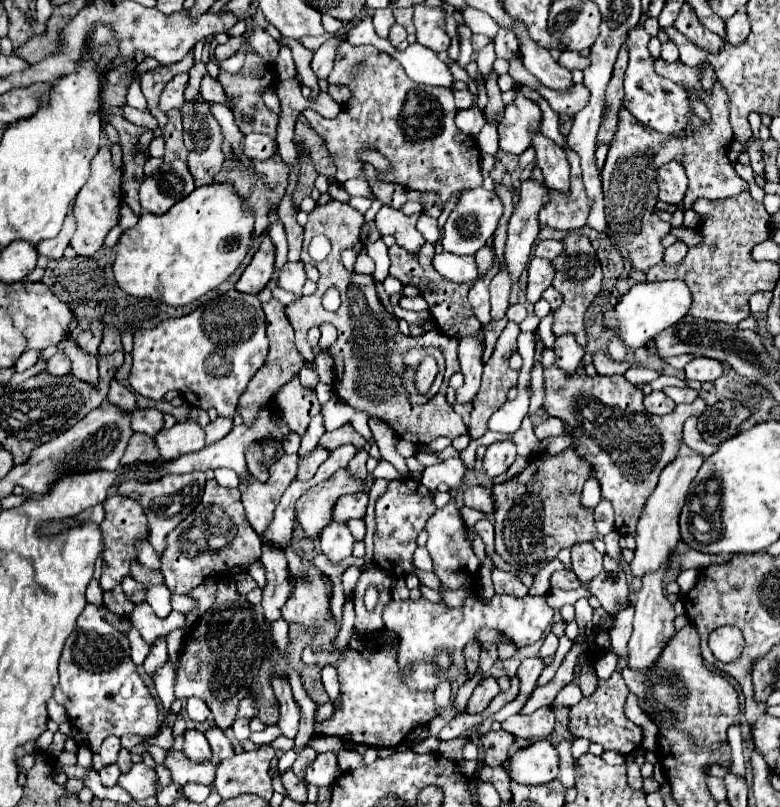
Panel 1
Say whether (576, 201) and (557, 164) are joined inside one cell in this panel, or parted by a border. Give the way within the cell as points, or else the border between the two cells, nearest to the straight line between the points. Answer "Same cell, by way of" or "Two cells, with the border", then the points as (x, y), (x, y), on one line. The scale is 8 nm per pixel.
Two cells, with the border (545, 183), (550, 188), (553, 188), (558, 192), (564, 194), (568, 193), (570, 165), (567, 160), (567, 156), (565, 154), (564, 149)

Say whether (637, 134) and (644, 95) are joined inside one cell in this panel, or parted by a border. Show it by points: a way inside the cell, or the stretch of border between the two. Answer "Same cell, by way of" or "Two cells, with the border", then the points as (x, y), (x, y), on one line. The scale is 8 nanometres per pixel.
Two cells, with the border (623, 107), (640, 124), (668, 136), (681, 136), (691, 124), (693, 115)

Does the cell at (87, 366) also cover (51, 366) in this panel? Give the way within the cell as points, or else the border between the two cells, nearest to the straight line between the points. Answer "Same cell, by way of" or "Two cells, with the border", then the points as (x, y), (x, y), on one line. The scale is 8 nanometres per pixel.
Two cells, with the border (59, 351), (65, 352), (68, 355), (68, 358), (70, 359), (71, 370), (69, 375)

